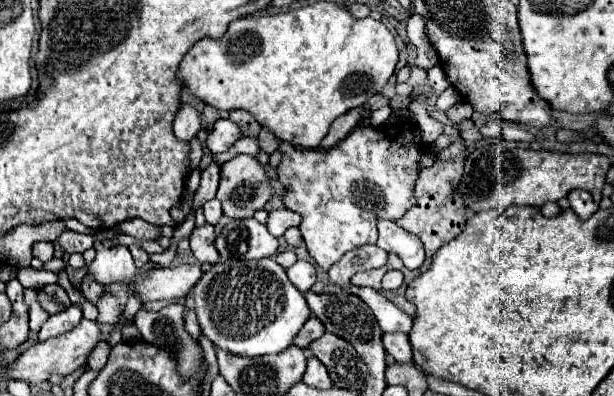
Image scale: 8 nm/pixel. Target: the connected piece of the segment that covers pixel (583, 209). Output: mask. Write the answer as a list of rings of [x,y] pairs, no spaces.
[[[572,190],[568,194],[568,202],[570,202],[570,208],[580,218],[588,218],[588,216],[592,216],[592,212],[598,210],[598,204],[594,204],[592,194],[590,192],[584,192],[584,190]]]

